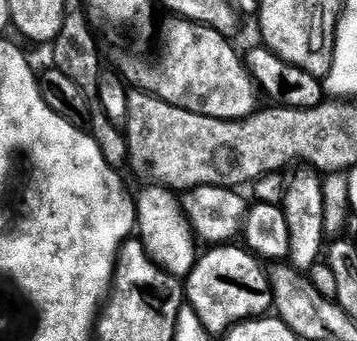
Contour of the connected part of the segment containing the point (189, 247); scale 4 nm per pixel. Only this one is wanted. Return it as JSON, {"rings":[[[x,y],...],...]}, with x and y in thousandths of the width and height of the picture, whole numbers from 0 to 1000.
{"rings":[[[459,543],[409,545],[409,560],[381,575],[384,660],[381,686],[412,730],[423,765],[445,777],[473,806],[524,812],[557,757],[557,704],[529,657],[518,613],[499,563]]]}

